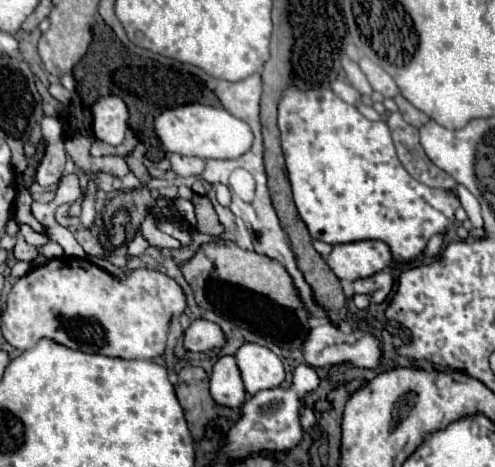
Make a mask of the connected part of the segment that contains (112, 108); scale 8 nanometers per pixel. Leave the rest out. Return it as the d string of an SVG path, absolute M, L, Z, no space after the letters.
M106 95L92 107L92 127L98 141L108 145L122 145L128 131L128 107L118 95Z

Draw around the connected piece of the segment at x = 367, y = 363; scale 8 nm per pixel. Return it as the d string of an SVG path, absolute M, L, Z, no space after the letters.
M310 315L310 319L308 320L310 333L308 333L306 341L304 341L304 357L306 357L308 365L312 365L312 367L324 367L324 365L350 363L350 365L356 365L360 369L376 369L380 365L380 359L382 359L384 351L380 347L380 341L372 333L362 331L362 329L353 329L351 318L339 325L328 323L322 325L322 327L318 327L320 320L323 321L322 317L314 317L314 315Z

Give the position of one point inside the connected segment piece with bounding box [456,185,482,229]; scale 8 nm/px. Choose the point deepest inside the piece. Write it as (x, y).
(469, 202)

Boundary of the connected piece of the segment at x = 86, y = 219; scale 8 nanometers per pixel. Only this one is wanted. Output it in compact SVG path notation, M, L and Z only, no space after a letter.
M86 195L82 201L82 223L94 223L96 209L94 209L94 195Z

